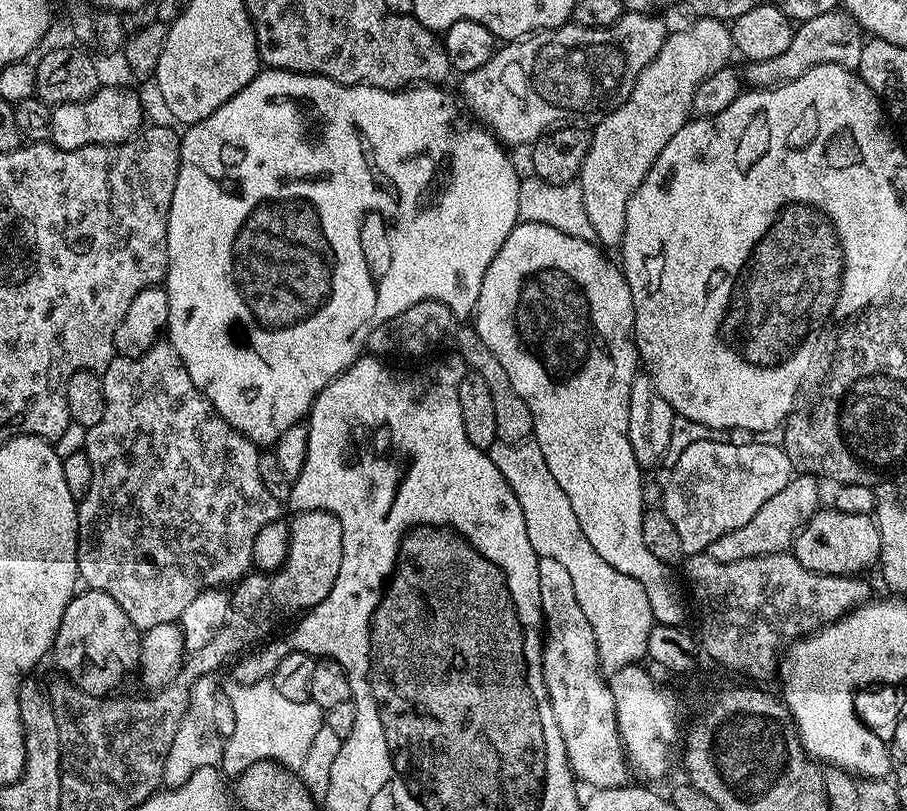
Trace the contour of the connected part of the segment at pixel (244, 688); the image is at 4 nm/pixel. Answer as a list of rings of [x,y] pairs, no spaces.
[[[268,678],[256,684],[233,683],[231,687],[226,697],[234,710],[235,727],[234,732],[224,741],[223,775],[238,778],[259,760],[274,760],[286,768],[299,770],[322,725],[322,709],[309,699],[290,702],[290,698],[278,694]]]

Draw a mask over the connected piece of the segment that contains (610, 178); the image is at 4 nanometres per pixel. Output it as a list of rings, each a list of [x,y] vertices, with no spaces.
[[[696,18],[691,22],[693,24],[689,28],[680,28],[677,32],[675,29],[669,33],[664,39],[662,50],[658,50],[646,70],[638,74],[638,82],[634,82],[634,90],[630,90],[626,102],[622,102],[612,113],[601,118],[595,125],[596,133],[591,133],[588,153],[580,167],[578,183],[584,194],[586,214],[596,231],[596,240],[605,249],[619,249],[623,245],[628,200],[646,178],[658,154],[662,154],[666,142],[670,142],[670,138],[674,138],[674,134],[678,134],[678,130],[682,130],[682,126],[688,123],[692,112],[692,96],[696,93],[697,86],[716,71],[729,67],[728,59],[734,56],[732,29],[725,21]]]

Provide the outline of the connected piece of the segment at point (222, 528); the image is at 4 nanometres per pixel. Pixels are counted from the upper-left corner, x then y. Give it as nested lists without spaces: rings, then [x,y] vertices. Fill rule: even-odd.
[[[158,342],[142,358],[126,358],[116,356],[108,363],[102,373],[104,381],[104,397],[106,398],[106,414],[102,414],[102,422],[88,429],[83,451],[90,458],[90,470],[94,470],[94,478],[90,482],[90,490],[84,499],[79,501],[76,517],[78,518],[78,542],[76,543],[76,561],[78,576],[84,580],[89,589],[105,592],[126,610],[130,622],[138,630],[147,630],[154,626],[171,624],[179,621],[180,615],[198,598],[200,592],[217,586],[228,586],[231,582],[239,581],[252,567],[256,542],[261,539],[264,527],[271,520],[280,516],[281,501],[275,500],[262,486],[262,474],[258,474],[258,462],[262,455],[261,449],[253,444],[248,437],[243,436],[237,428],[227,424],[216,412],[214,405],[205,400],[203,394],[194,386],[178,350],[167,342]]]

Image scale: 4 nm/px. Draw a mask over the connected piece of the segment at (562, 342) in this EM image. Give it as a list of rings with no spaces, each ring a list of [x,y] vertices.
[[[517,223],[516,227],[502,242],[502,250],[494,254],[494,262],[486,270],[486,278],[482,278],[482,290],[478,294],[478,302],[474,313],[474,327],[482,342],[490,346],[494,358],[502,362],[510,377],[510,386],[518,390],[518,394],[530,406],[532,415],[532,436],[534,443],[542,450],[542,458],[546,458],[546,466],[550,466],[550,474],[554,474],[554,482],[566,490],[566,498],[570,498],[570,506],[574,506],[574,515],[578,517],[578,526],[582,526],[583,539],[588,548],[598,550],[614,570],[622,570],[622,574],[630,574],[634,582],[642,582],[642,590],[646,590],[646,598],[650,598],[650,610],[652,619],[657,625],[674,624],[683,625],[684,620],[684,596],[680,588],[672,584],[673,569],[664,564],[642,542],[642,518],[646,501],[644,501],[644,480],[640,463],[634,458],[634,450],[630,446],[628,437],[628,419],[630,418],[630,390],[638,375],[638,353],[636,342],[632,335],[632,323],[634,322],[634,310],[632,309],[632,295],[630,286],[626,282],[621,265],[616,264],[608,256],[609,253],[603,247],[597,246],[591,240],[582,238],[570,238],[570,234],[562,234],[562,230],[554,230],[554,226],[545,224]]]

